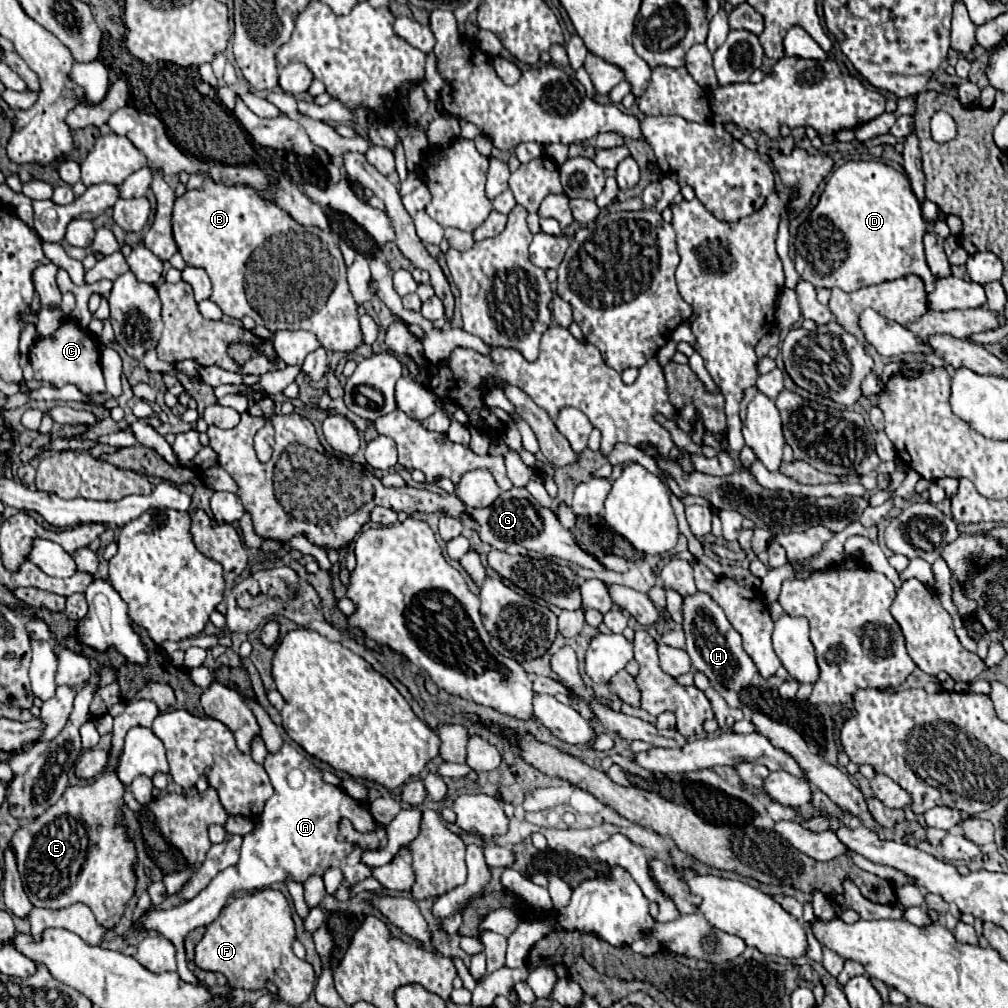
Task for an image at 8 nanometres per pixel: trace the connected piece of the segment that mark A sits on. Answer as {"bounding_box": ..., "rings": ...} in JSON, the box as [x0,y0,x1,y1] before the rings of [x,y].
{"bounding_box":[138,744,374,980],"rings":[[[284,744],[276,754],[268,754],[264,770],[272,780],[274,794],[266,802],[264,812],[260,814],[262,824],[244,836],[238,864],[218,872],[194,900],[174,906],[172,910],[152,908],[138,920],[140,928],[156,930],[174,944],[178,952],[178,974],[182,976],[182,980],[196,980],[196,976],[186,966],[186,934],[198,926],[208,926],[210,922],[214,922],[220,910],[224,908],[228,896],[232,896],[234,892],[262,890],[274,882],[284,882],[288,878],[304,882],[312,874],[322,876],[328,868],[340,868],[344,880],[350,886],[356,886],[364,878],[372,876],[370,866],[360,862],[360,854],[364,850],[354,848],[354,844],[350,842],[336,840],[340,818],[348,818],[360,832],[374,828],[372,816],[366,810],[362,810],[354,798],[350,798],[342,788],[326,784],[320,776],[320,770],[290,744]]]}

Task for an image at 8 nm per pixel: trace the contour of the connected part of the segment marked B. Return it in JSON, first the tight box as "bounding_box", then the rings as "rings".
{"bounding_box":[172,180,364,352],"rings":[[[204,180],[200,190],[186,192],[176,200],[172,228],[182,258],[208,272],[212,280],[210,300],[216,302],[226,316],[238,320],[250,316],[258,326],[266,326],[272,332],[308,330],[316,334],[322,348],[334,352],[356,352],[364,344],[356,312],[358,306],[348,290],[346,266],[332,232],[302,228],[302,224],[290,220],[288,212],[252,188],[226,188],[212,180]]]}

